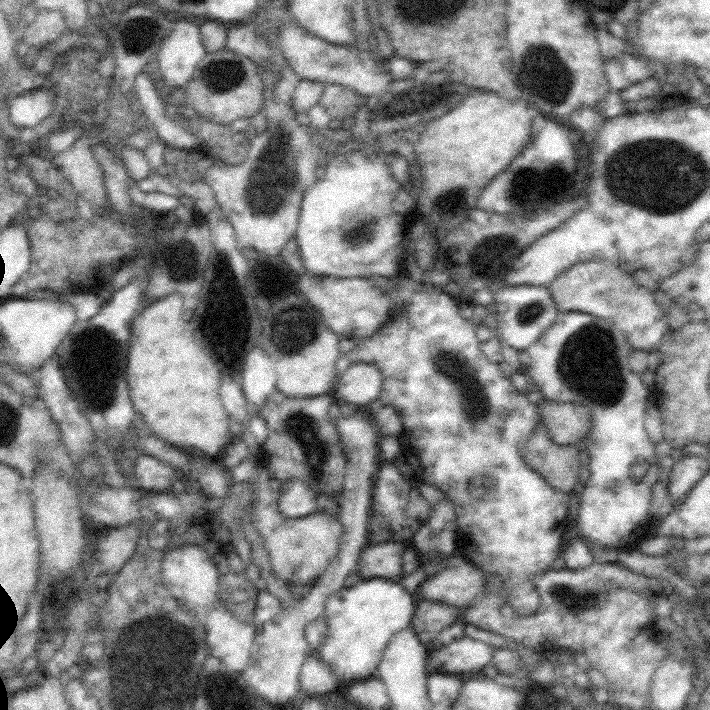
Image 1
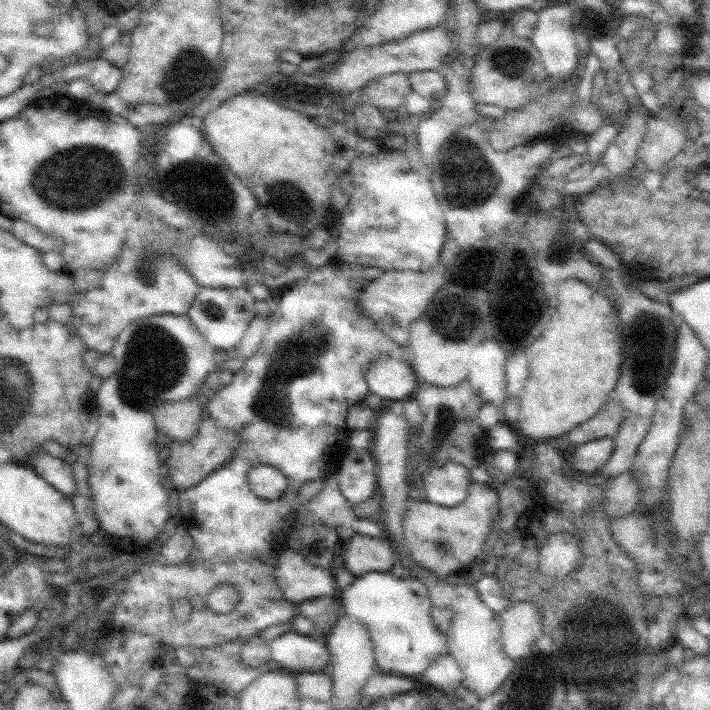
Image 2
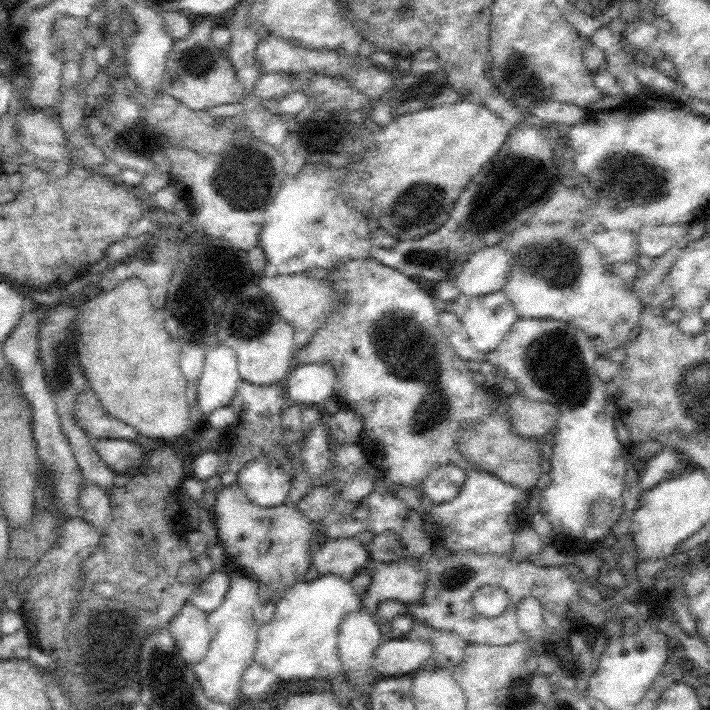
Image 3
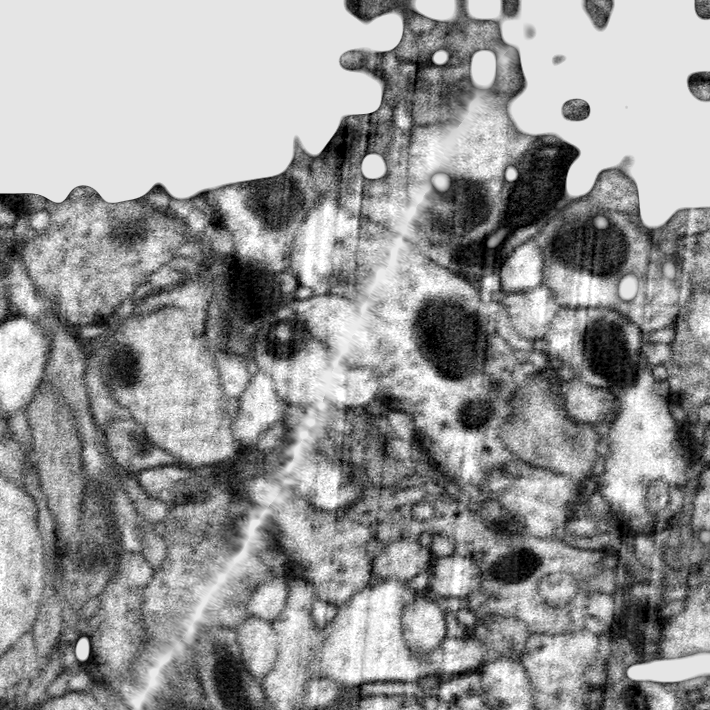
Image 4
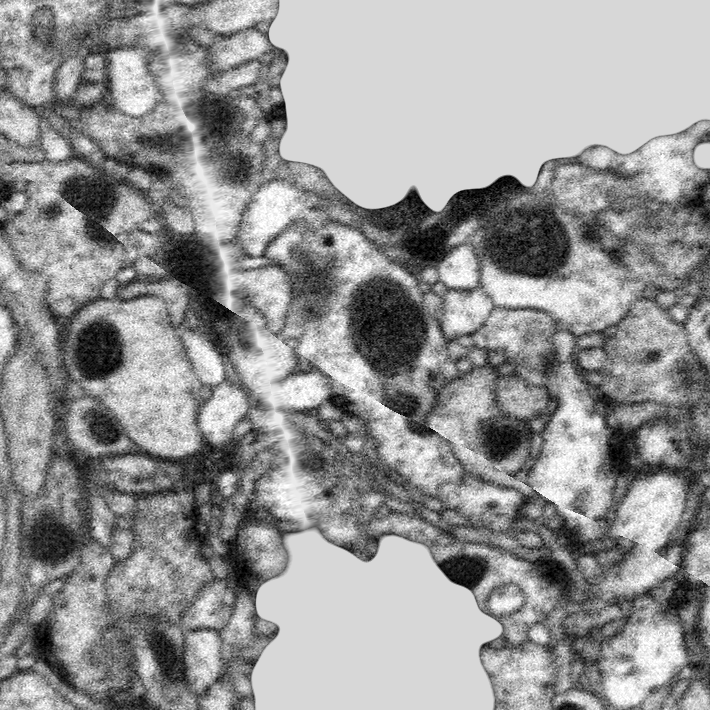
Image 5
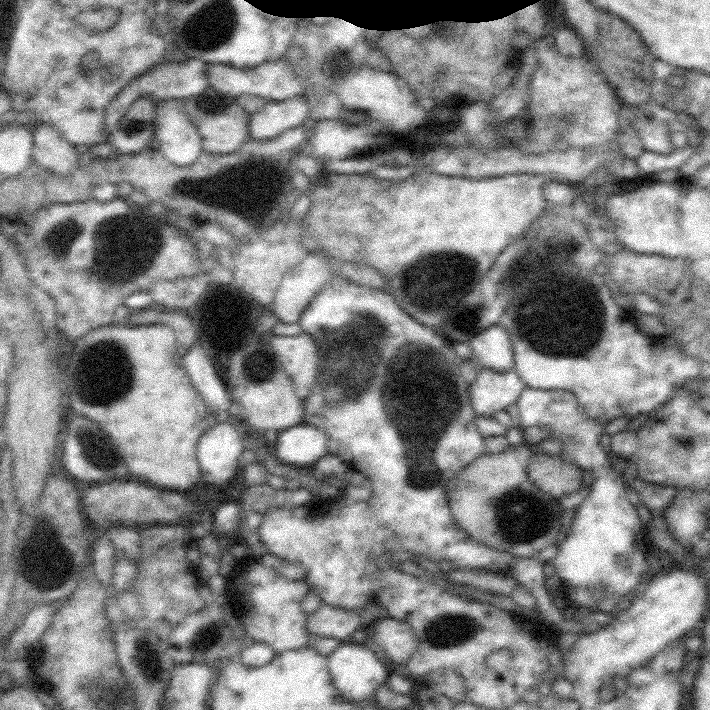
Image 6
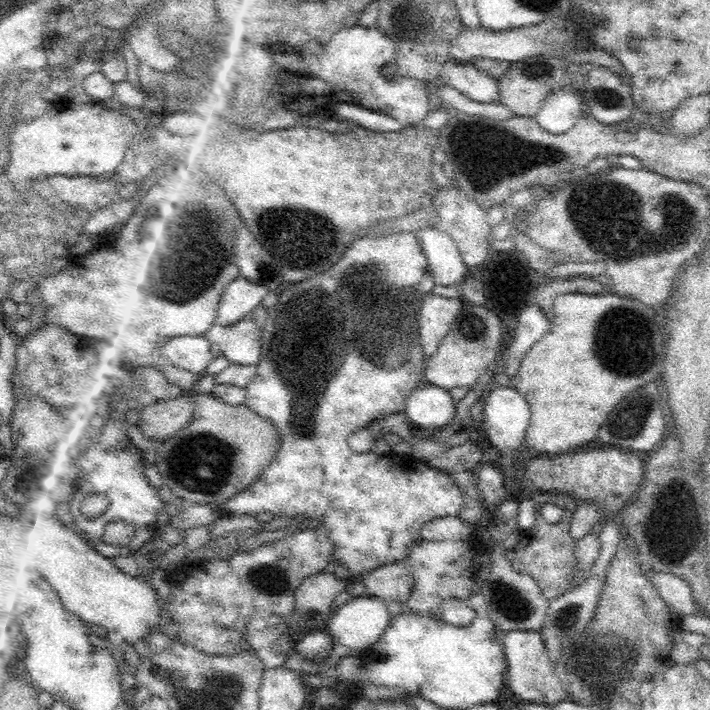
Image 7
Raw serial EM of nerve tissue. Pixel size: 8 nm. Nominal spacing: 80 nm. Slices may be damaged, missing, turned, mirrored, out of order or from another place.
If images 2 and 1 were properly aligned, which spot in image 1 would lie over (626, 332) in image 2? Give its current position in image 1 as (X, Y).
(116, 350)

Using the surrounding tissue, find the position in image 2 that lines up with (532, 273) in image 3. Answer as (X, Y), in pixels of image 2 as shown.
(177, 273)

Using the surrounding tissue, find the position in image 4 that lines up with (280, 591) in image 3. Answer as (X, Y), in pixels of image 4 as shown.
(345, 593)

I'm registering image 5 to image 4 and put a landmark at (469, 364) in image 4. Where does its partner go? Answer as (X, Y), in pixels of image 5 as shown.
(405, 355)

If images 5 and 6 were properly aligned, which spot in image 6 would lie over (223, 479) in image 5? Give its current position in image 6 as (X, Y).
(223, 511)

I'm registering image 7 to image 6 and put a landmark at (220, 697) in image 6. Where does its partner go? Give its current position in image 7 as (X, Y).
(489, 659)

